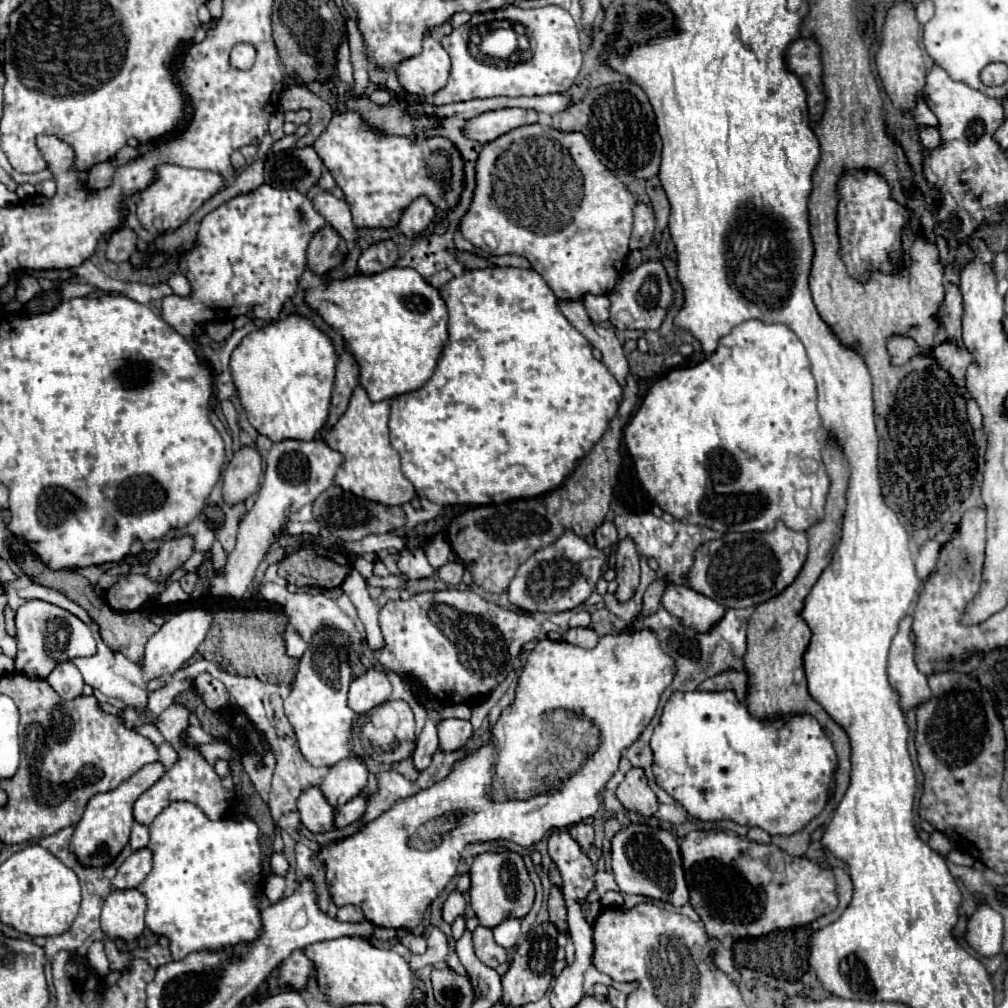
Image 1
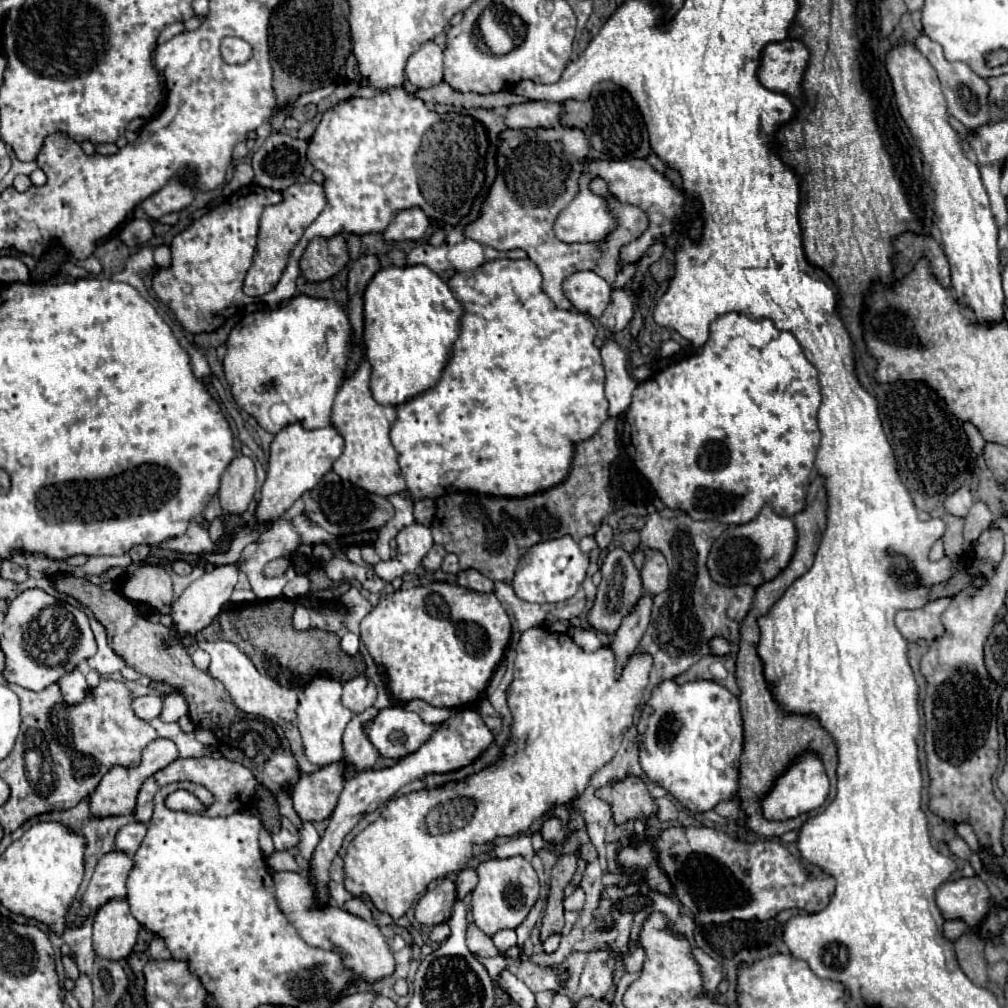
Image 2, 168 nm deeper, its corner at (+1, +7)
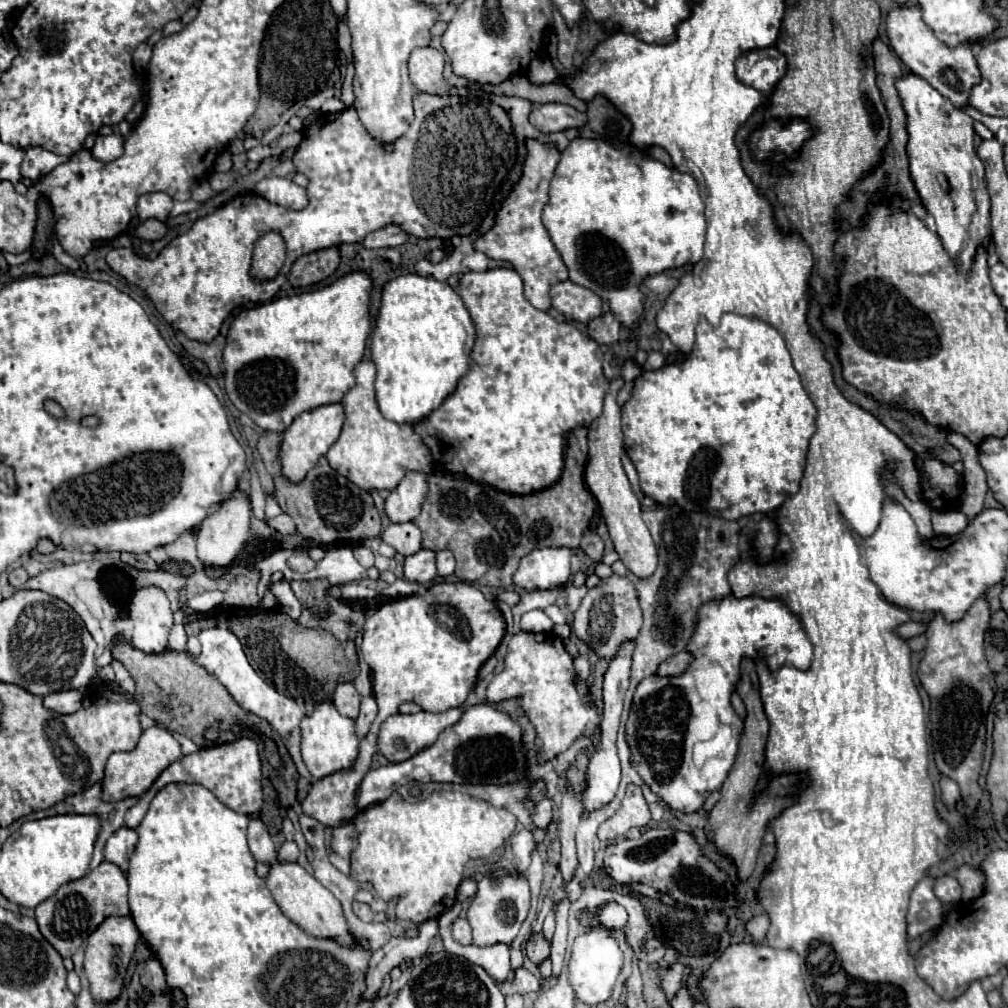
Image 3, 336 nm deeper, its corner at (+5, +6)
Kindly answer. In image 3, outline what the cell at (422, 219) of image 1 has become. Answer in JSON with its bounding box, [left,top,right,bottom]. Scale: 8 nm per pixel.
[363,225,407,249]

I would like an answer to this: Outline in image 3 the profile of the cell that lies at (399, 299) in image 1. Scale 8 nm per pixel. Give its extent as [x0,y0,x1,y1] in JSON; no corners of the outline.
[371,273,473,423]

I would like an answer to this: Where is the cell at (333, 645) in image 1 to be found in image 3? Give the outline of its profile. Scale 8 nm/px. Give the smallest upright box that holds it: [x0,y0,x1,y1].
[301,701,359,779]

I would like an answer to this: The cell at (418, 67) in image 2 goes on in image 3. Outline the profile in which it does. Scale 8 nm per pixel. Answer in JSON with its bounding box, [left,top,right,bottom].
[409,47,447,95]

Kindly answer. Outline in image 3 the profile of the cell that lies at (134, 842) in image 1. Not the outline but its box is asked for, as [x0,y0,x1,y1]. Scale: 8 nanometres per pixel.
[105,827,137,871]

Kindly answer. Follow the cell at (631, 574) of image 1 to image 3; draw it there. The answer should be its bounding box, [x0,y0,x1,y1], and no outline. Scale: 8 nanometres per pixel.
[573,575,641,659]

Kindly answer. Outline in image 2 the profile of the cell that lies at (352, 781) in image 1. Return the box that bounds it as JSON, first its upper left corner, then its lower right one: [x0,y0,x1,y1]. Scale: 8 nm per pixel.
[343,708,379,770]

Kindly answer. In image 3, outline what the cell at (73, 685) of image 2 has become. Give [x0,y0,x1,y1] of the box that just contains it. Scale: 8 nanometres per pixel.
[45,689,81,715]

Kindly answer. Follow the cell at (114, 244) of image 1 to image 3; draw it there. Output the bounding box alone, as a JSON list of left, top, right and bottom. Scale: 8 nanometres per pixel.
[135,219,167,241]

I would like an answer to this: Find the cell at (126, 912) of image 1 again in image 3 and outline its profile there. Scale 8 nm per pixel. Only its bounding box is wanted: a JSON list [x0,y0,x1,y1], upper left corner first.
[85,915,141,1003]

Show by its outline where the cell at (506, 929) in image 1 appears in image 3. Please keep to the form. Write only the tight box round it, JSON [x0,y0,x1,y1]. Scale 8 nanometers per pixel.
[439,901,511,981]

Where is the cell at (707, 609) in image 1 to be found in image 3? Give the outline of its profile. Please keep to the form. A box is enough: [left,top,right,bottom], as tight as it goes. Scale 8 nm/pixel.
[585,377,657,579]

